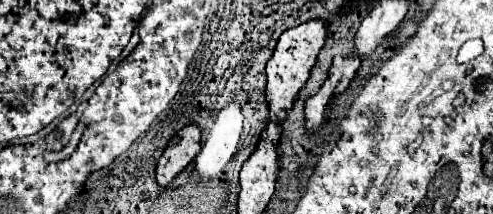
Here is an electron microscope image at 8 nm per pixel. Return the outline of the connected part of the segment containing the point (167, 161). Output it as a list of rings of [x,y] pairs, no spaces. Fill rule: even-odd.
[[[196,126],[182,128],[166,146],[156,166],[158,186],[168,186],[200,152],[200,130]]]

